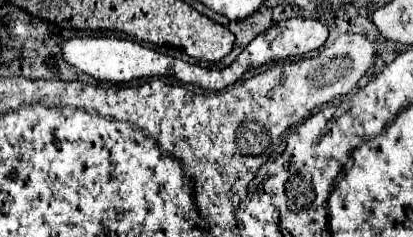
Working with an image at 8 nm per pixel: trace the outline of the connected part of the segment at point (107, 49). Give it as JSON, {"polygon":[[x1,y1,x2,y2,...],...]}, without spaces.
{"polygon":[[72,38,62,44,62,54,64,60,68,60,72,66,82,70,84,74,110,82,110,84,124,84,130,80,140,80,140,78,170,78,174,76,174,60,170,56,158,54,156,50,144,48,138,42,132,40,122,40,122,38]]}

